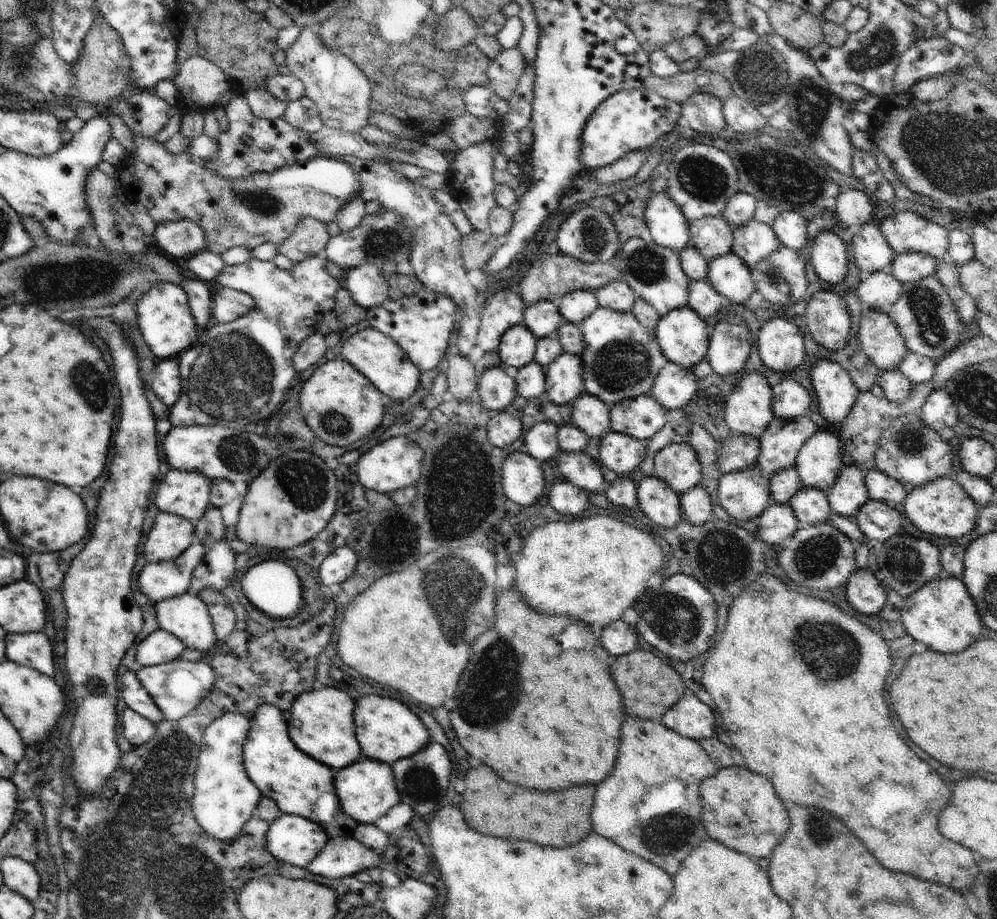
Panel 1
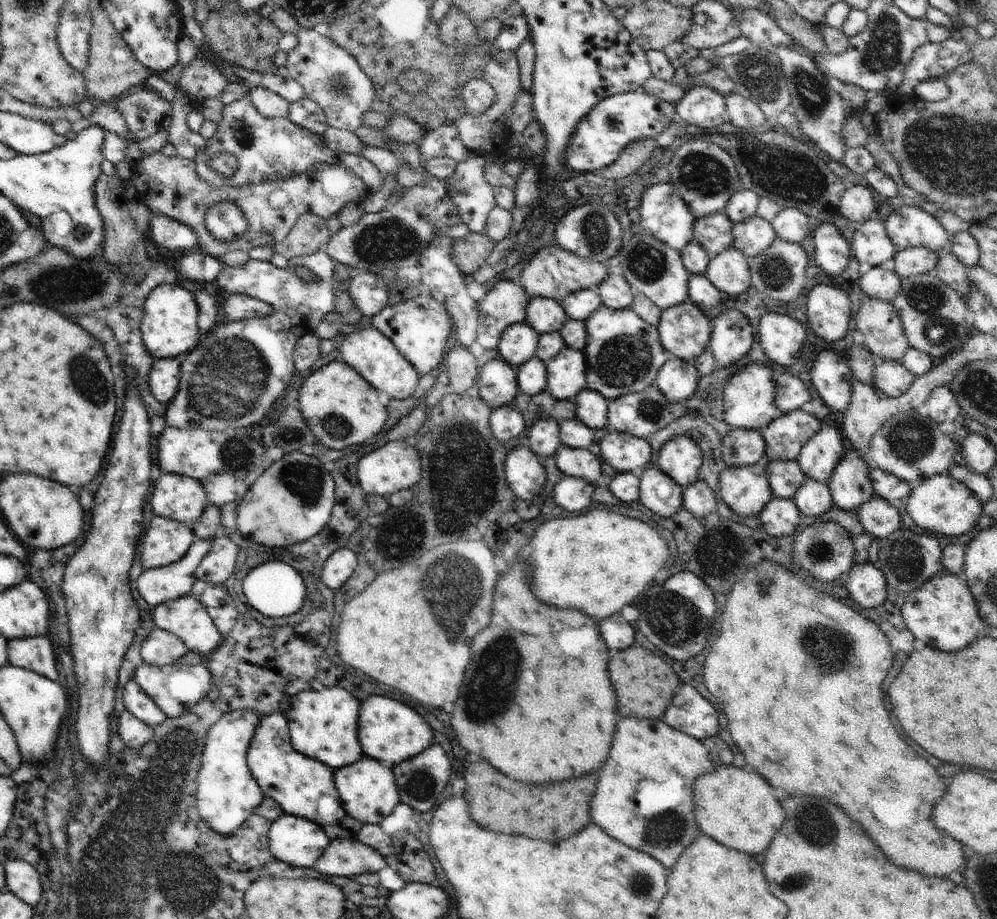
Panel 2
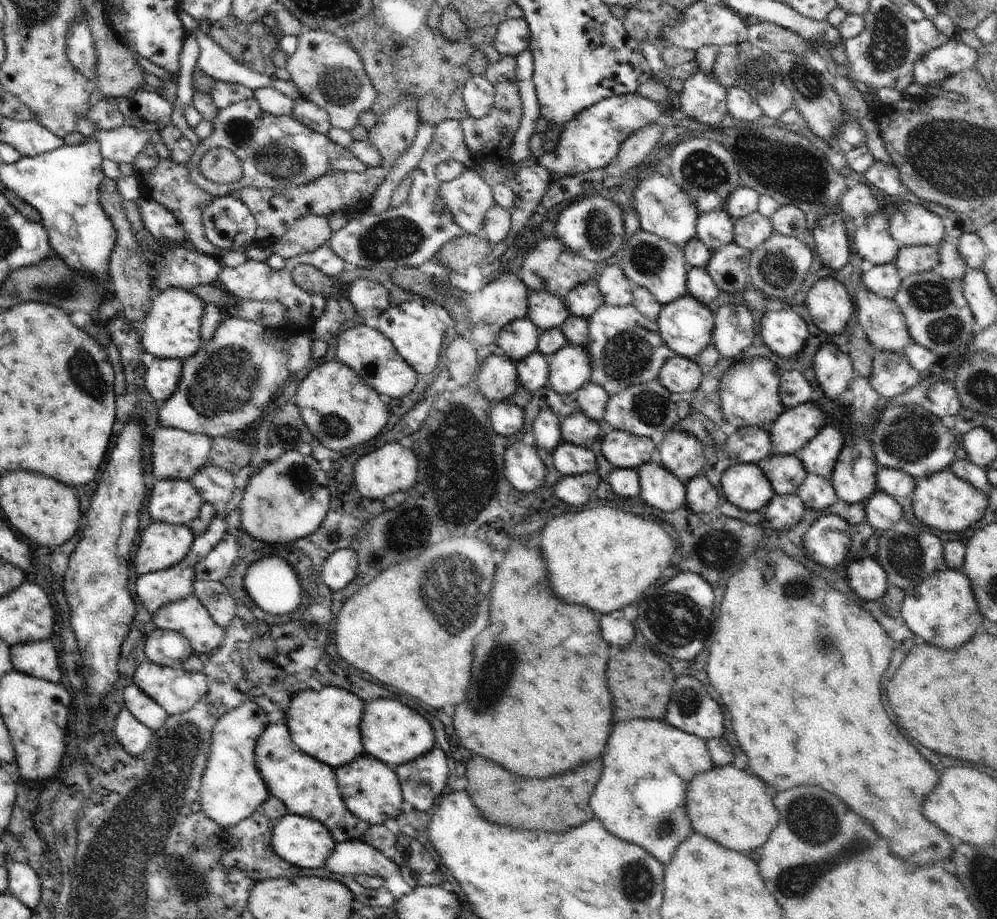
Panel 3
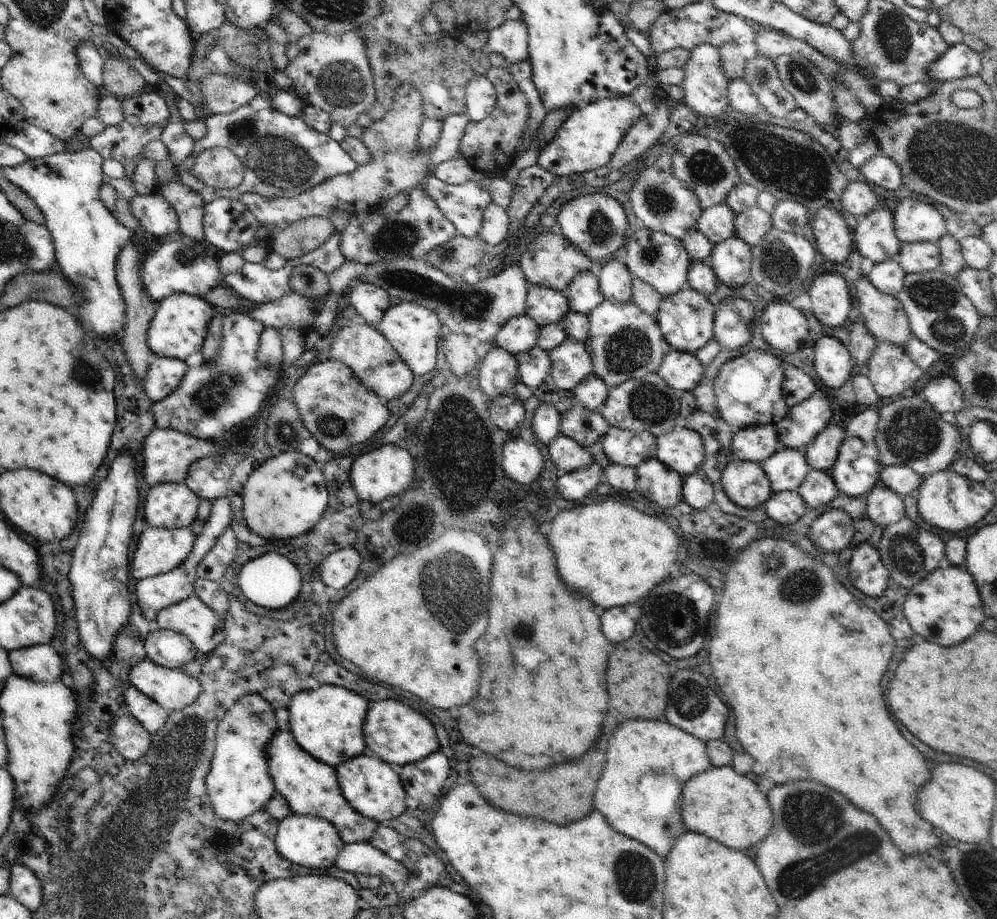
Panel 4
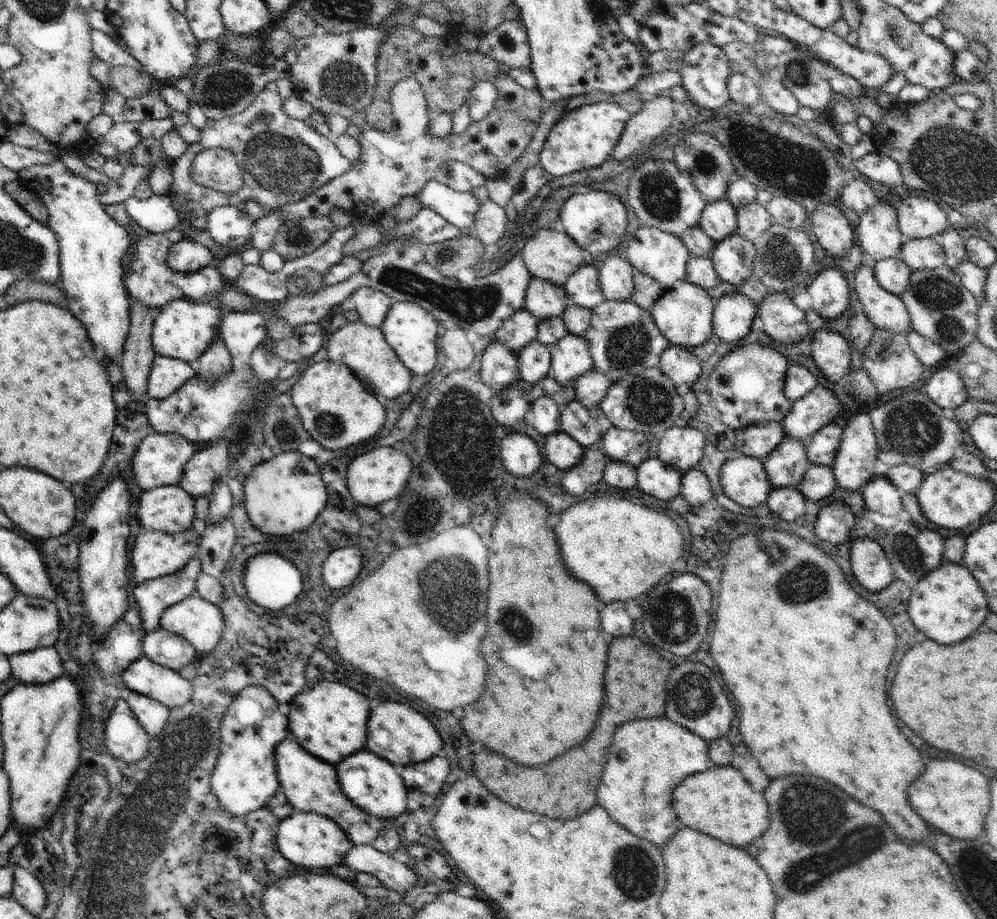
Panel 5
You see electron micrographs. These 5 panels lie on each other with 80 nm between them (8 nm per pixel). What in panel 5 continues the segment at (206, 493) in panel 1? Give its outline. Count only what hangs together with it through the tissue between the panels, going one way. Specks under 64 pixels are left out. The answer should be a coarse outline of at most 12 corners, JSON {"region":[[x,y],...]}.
{"region":[[178,485],[142,492],[143,532],[188,530],[195,499]]}

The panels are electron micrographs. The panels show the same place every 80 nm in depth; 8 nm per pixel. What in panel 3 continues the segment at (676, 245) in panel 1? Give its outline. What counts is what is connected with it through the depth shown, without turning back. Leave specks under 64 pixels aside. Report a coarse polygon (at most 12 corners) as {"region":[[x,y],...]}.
{"region":[[655,172],[634,187],[642,229],[679,247],[695,236],[699,210]]}

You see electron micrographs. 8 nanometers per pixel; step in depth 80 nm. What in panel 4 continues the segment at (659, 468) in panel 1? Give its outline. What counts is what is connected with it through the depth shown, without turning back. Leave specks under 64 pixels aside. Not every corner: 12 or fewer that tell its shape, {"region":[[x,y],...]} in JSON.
{"region":[[688,427],[657,438],[655,458],[683,478],[700,470],[703,438]]}

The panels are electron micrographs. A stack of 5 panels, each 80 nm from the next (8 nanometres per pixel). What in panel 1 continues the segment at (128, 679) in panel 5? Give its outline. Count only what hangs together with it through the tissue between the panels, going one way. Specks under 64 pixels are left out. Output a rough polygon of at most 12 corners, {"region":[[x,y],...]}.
{"region":[[207,658],[137,668],[168,721],[208,696],[216,680]]}

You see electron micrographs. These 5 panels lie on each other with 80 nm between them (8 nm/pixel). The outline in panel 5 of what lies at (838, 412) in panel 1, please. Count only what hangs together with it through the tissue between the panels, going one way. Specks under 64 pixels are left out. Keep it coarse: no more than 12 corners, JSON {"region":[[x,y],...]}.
{"region":[[830,329],[814,333],[811,355],[834,382],[852,371],[848,341]]}

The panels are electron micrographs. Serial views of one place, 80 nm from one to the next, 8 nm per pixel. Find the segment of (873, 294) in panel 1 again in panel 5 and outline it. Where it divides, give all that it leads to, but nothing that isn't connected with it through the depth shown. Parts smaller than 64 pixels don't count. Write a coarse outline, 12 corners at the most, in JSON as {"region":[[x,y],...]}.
{"region":[[899,258],[878,261],[875,277],[901,297],[913,270]]}

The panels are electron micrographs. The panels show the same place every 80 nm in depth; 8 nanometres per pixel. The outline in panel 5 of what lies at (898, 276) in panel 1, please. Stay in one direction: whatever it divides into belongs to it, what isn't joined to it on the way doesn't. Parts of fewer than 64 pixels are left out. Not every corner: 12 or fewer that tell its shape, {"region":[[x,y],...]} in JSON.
{"region":[[935,237],[906,240],[894,257],[913,271],[945,264]]}

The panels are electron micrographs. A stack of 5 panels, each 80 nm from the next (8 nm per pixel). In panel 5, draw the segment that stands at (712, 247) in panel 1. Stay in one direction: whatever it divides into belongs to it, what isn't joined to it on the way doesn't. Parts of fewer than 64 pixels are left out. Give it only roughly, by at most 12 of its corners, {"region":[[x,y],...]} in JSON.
{"region":[[726,198],[704,207],[698,225],[712,240],[736,233],[737,209]]}

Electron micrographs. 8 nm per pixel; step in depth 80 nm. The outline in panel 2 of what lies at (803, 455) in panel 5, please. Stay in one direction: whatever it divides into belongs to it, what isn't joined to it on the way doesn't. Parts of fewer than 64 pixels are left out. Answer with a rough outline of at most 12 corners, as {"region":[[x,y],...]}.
{"region":[[797,460],[766,468],[773,498],[792,499],[806,482]]}

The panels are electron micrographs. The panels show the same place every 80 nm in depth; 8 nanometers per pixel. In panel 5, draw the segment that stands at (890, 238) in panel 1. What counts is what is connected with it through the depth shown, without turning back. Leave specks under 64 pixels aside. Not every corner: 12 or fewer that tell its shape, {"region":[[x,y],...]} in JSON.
{"region":[[903,198],[897,219],[908,240],[938,238],[950,226],[938,203]]}

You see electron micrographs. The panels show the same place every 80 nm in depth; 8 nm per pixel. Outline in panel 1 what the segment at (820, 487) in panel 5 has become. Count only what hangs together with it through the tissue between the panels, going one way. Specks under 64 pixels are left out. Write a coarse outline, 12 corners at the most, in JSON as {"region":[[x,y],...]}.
{"region":[[800,490],[789,504],[801,527],[826,523],[827,491]]}

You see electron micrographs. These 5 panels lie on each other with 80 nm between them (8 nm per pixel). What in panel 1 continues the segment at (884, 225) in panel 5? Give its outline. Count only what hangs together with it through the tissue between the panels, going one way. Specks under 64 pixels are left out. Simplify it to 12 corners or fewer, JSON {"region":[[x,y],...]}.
{"region":[[878,219],[855,231],[850,259],[860,270],[888,269],[897,254]]}

